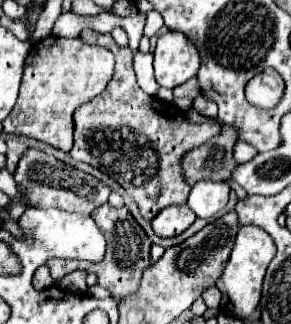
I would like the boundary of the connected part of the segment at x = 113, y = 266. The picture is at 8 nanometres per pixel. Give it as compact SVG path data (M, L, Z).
M106 202L106 204L102 204L100 208L94 210L92 218L98 222L98 226L104 232L106 242L108 242L108 250L106 250L104 260L100 264L83 260L81 262L79 260L48 260L46 266L50 270L50 276L52 276L54 284L60 282L60 278L64 278L66 274L78 269L96 274L98 284L108 288L112 298L116 298L116 300L124 298L126 294L134 294L134 290L138 290L138 282L142 278L142 270L146 266L150 266L150 246L152 246L152 242L148 240L148 236L144 234L142 226L134 220L134 216L130 214L130 210L126 206L114 208L114 206L110 206Z

